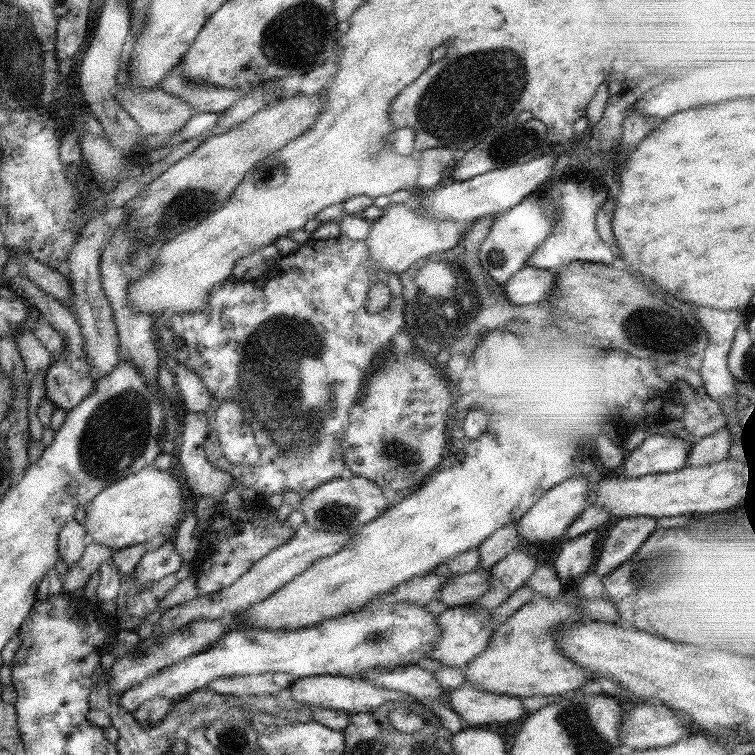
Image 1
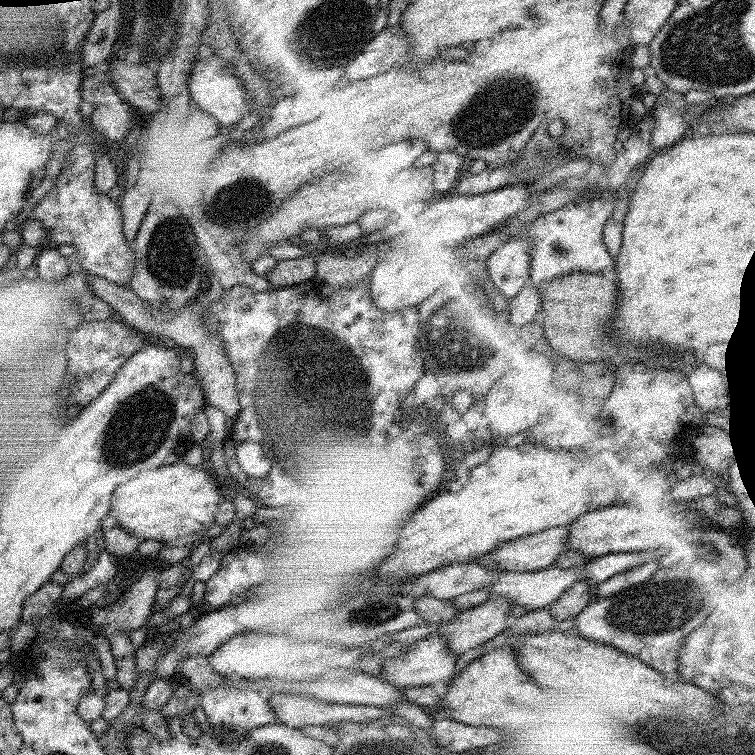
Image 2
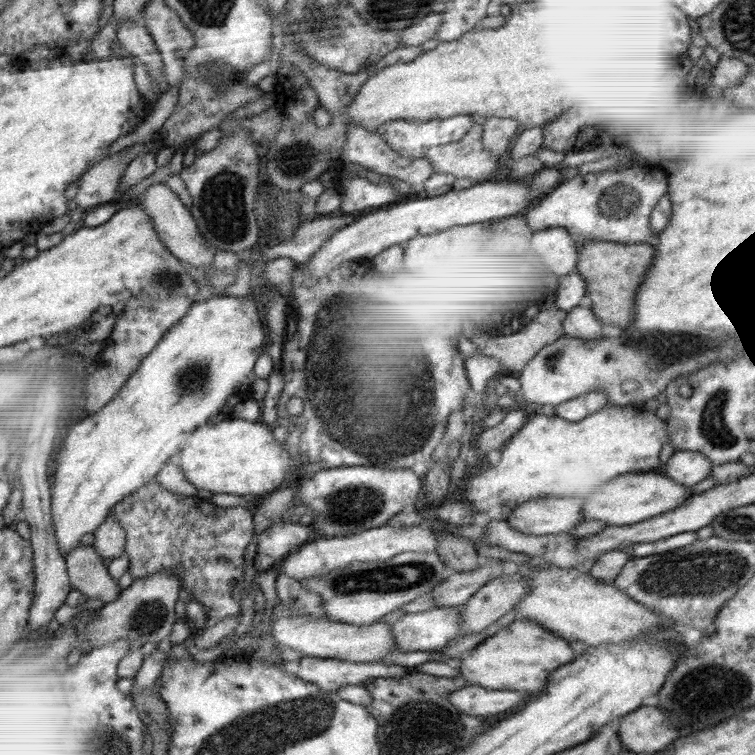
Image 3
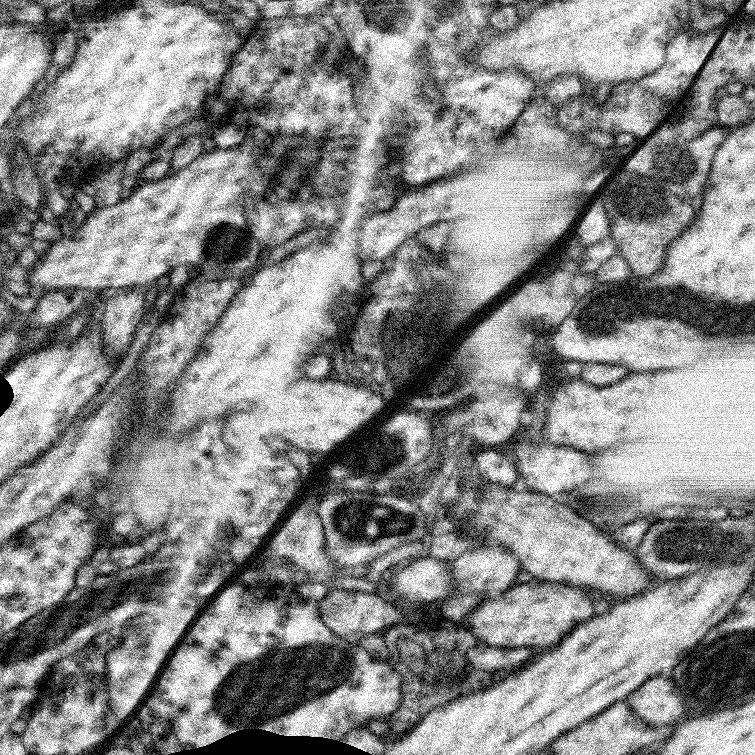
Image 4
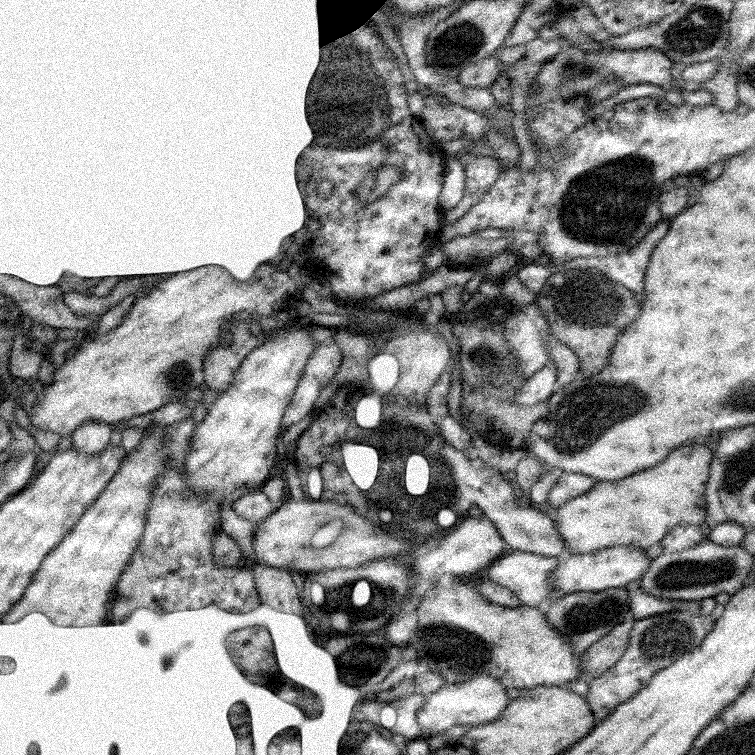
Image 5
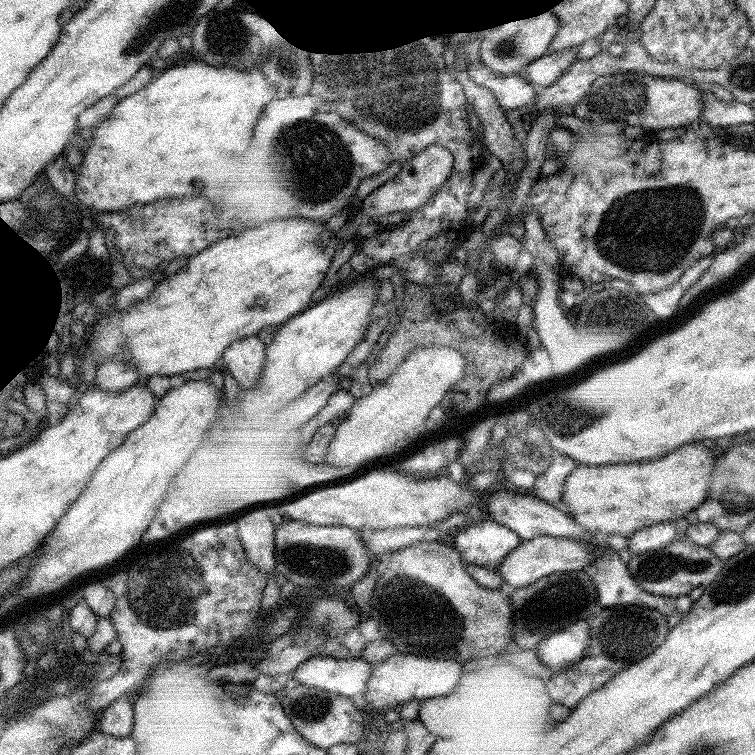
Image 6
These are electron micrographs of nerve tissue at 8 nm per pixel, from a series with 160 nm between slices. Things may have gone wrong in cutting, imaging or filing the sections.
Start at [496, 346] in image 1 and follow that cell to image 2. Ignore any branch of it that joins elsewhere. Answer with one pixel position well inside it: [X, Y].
[514, 403]

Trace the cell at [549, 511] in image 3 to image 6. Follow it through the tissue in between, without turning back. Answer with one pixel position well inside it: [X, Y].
[482, 543]

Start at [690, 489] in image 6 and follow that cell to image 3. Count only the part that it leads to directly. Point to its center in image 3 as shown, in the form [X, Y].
[548, 458]

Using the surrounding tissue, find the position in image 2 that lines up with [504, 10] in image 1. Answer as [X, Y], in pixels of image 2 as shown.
[541, 24]

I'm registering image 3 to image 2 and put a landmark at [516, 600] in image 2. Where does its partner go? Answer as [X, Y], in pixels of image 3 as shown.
[564, 561]

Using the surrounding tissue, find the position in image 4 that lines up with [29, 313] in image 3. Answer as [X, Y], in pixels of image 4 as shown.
[88, 263]

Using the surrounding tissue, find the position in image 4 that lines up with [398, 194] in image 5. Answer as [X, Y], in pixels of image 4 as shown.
[475, 80]

